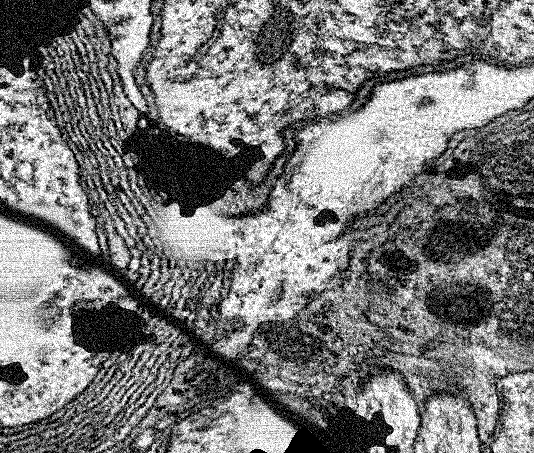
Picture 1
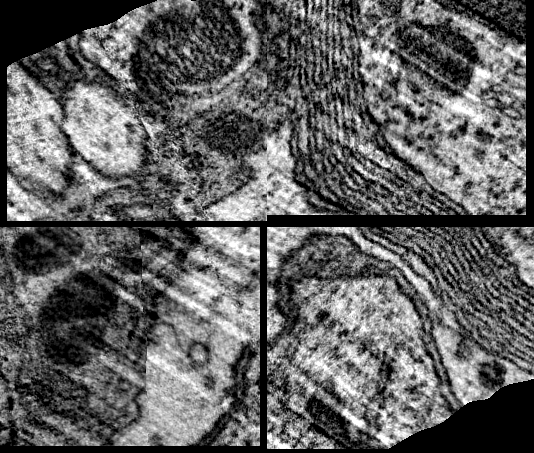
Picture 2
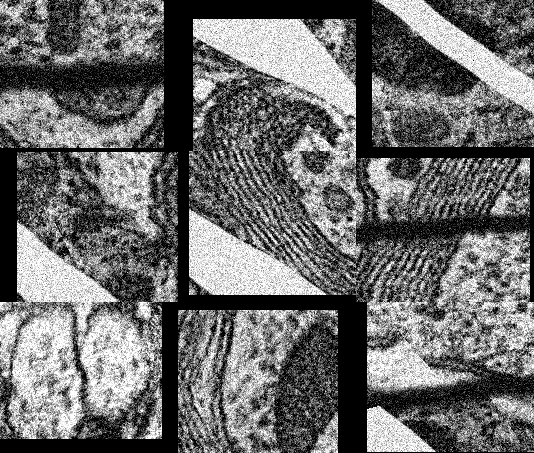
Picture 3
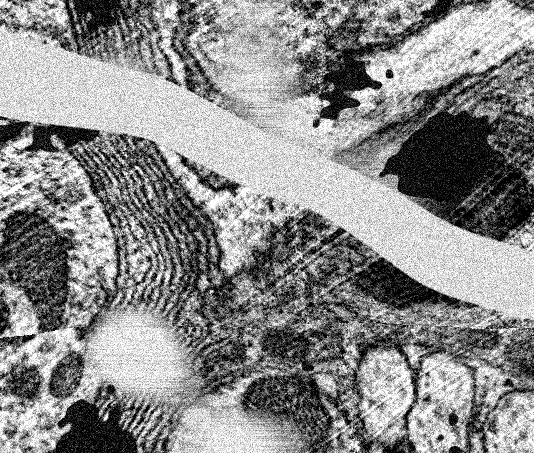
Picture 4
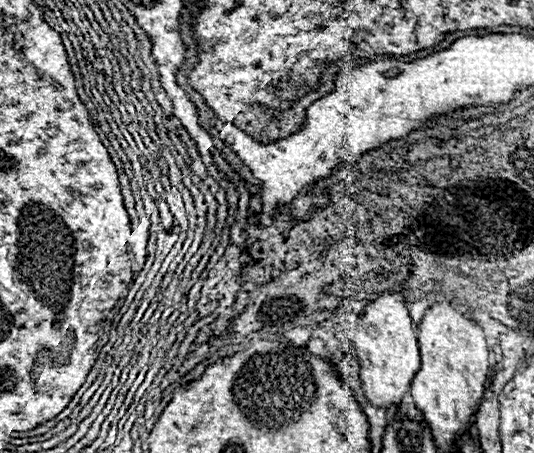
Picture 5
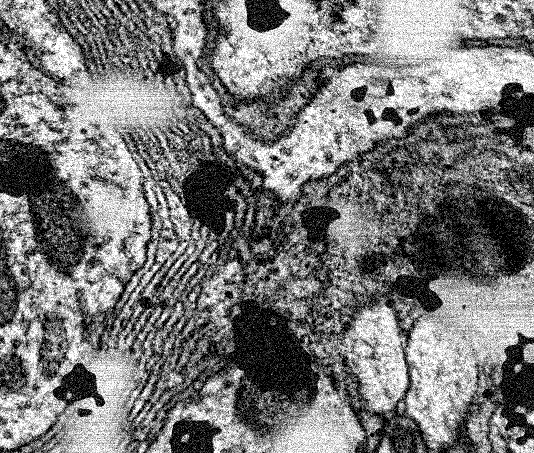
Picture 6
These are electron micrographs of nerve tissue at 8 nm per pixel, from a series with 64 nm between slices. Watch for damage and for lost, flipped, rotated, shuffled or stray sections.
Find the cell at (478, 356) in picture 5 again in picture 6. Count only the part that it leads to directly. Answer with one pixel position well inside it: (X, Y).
(442, 367)

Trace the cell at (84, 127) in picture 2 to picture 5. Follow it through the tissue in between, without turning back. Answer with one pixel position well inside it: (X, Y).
(387, 343)

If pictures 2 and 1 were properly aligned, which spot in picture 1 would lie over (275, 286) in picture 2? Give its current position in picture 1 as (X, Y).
(284, 169)

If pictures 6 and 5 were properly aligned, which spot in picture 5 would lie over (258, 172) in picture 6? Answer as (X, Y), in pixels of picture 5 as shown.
(251, 162)

